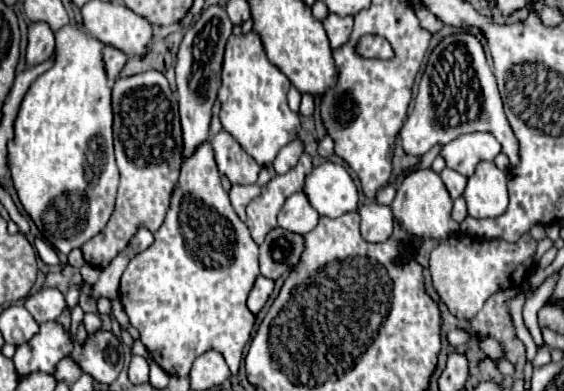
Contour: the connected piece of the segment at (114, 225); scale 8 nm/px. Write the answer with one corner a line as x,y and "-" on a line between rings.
146,71
134,77
116,79
112,85
114,109
114,149
120,169
120,185
114,213
108,225
82,245
86,263
106,267
130,241
138,227
156,231
170,205
170,195
178,183
182,167
182,129
178,121
178,101
160,71

